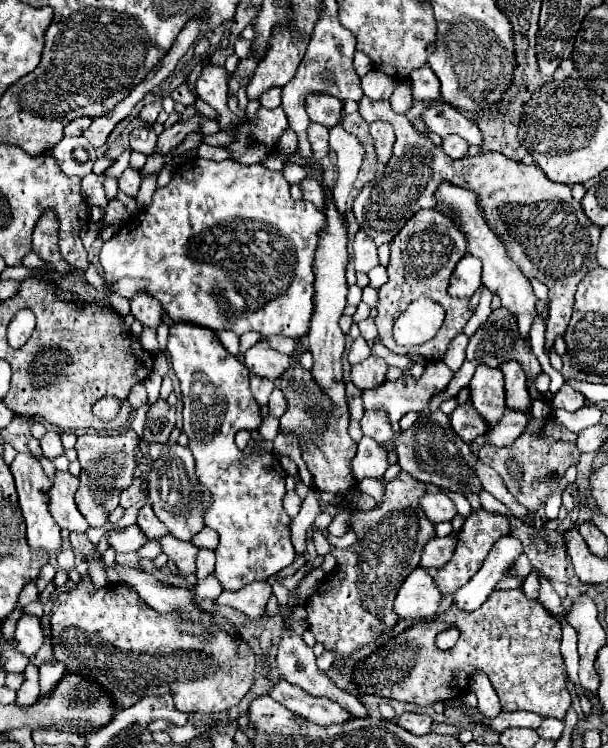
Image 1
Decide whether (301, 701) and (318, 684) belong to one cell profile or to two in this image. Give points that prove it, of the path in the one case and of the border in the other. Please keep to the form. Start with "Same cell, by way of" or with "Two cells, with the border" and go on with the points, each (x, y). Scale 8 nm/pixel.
Two cells, with the border (281, 679), (298, 686), (311, 696), (320, 696), (334, 700), (345, 710), (351, 712), (352, 715), (355, 715), (356, 719)

